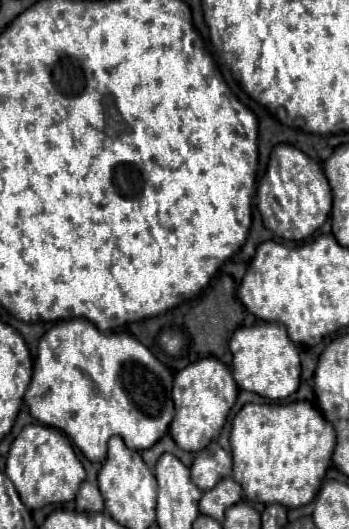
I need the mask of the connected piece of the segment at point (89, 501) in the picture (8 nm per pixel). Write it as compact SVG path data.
M84 481L76 495L76 509L82 513L98 513L104 511L104 501L96 483Z

